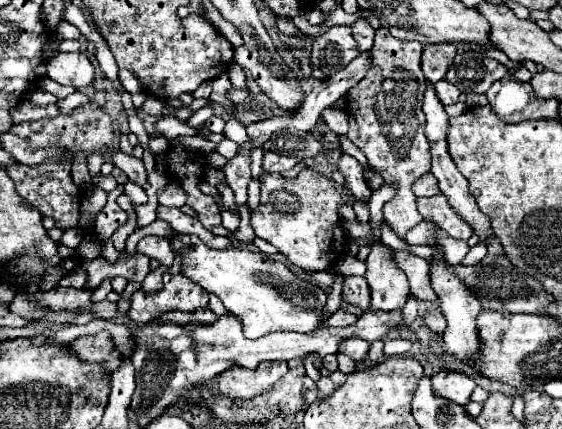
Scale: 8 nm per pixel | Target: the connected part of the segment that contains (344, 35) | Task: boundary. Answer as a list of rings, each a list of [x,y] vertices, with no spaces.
[[[334,25],[314,39],[312,65],[316,65],[326,75],[336,73],[356,57],[358,49],[350,25]]]

